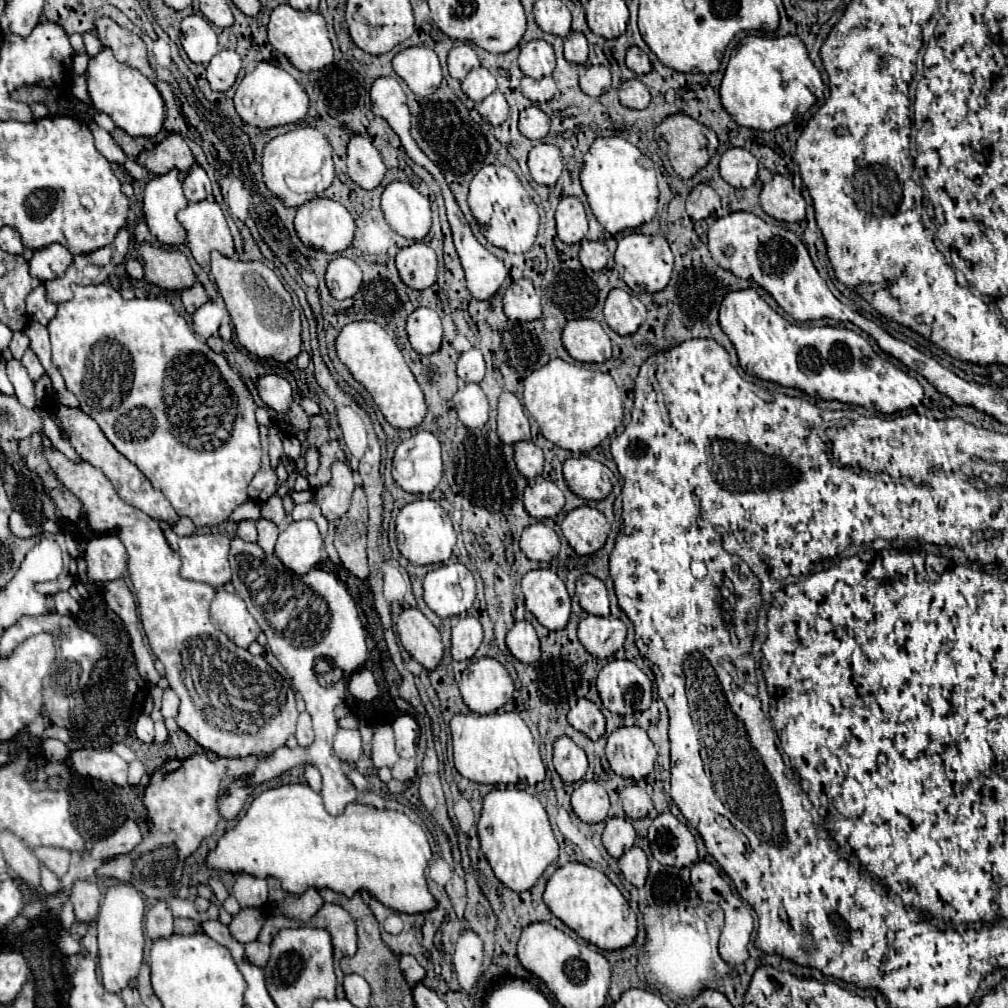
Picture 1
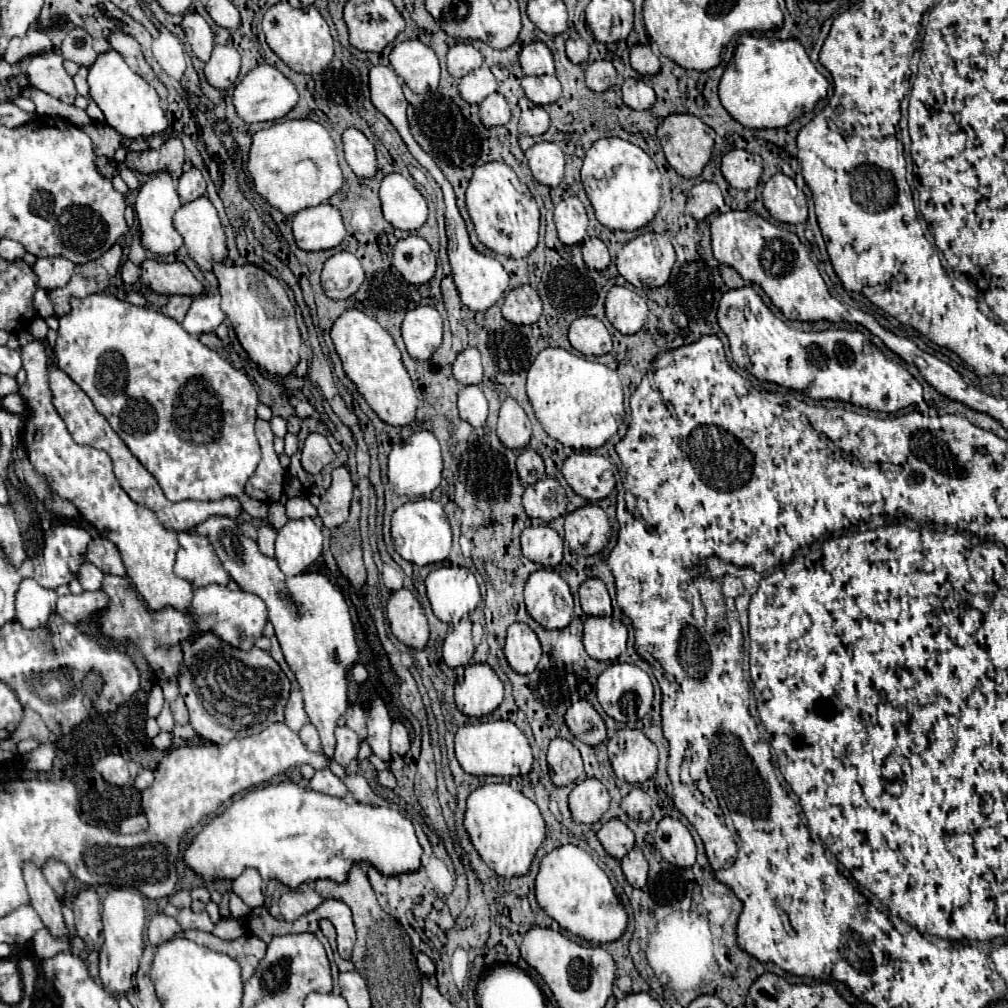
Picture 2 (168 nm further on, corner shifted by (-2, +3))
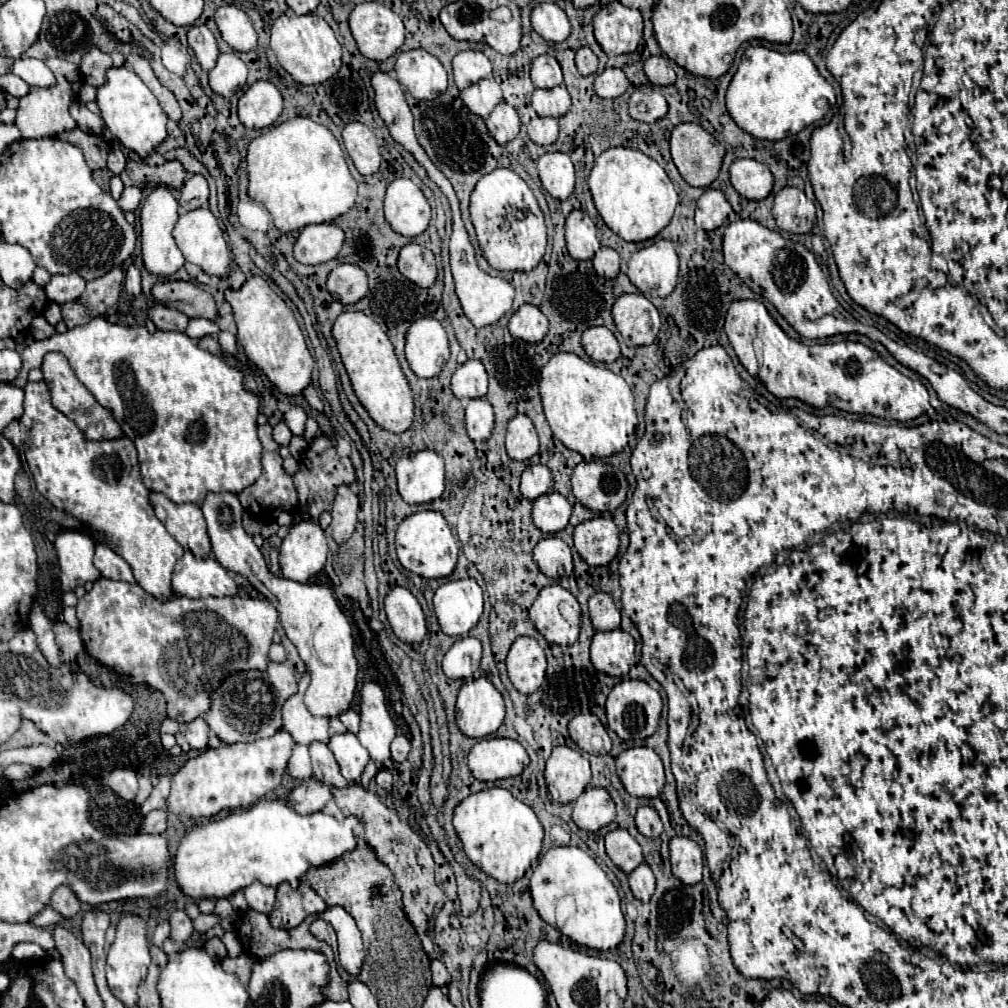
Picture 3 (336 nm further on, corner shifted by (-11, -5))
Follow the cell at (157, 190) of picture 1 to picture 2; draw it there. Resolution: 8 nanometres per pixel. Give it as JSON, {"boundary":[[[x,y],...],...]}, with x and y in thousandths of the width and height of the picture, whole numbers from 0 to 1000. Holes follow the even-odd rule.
{"boundary":[[[166,170],[154,172],[152,176],[146,178],[144,184],[140,184],[136,199],[134,199],[134,211],[140,223],[140,239],[154,253],[168,253],[182,243],[182,235],[172,223],[172,213],[178,205],[180,205],[180,195],[176,193],[174,182]]]}

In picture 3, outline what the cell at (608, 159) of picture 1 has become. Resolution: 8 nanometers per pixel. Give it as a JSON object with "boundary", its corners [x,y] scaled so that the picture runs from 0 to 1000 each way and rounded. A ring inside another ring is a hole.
{"boundary":[[[625,146],[601,148],[583,176],[589,203],[599,221],[619,239],[641,239],[651,235],[667,217],[673,193],[661,170],[643,154]]]}

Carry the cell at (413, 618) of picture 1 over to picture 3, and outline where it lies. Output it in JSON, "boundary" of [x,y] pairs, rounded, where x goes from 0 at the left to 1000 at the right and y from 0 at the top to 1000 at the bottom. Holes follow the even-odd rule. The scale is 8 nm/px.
{"boundary":[[[389,582],[381,592],[381,606],[391,630],[403,638],[417,638],[425,624],[417,598],[401,582]]]}

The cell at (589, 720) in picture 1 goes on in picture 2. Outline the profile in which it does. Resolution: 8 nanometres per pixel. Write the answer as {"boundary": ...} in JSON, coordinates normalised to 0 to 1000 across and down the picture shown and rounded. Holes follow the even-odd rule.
{"boundary":[[[580,693],[568,697],[561,707],[561,717],[566,723],[566,727],[582,737],[582,739],[594,739],[602,733],[600,727],[600,715],[596,709],[588,703],[588,699]]]}

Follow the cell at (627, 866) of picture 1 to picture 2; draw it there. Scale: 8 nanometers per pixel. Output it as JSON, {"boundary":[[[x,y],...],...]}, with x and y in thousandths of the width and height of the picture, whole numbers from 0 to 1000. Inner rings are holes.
{"boundary":[[[628,840],[618,852],[616,852],[616,862],[624,874],[626,880],[640,880],[642,878],[642,852],[638,850],[634,840]]]}

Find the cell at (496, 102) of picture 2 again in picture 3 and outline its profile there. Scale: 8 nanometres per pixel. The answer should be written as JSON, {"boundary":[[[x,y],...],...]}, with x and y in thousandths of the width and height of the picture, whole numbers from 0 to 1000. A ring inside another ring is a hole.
{"boundary":[[[498,100],[490,106],[486,116],[482,118],[482,126],[494,144],[502,144],[504,140],[508,140],[514,134],[516,118],[514,118],[510,106],[506,106],[504,102]]]}

